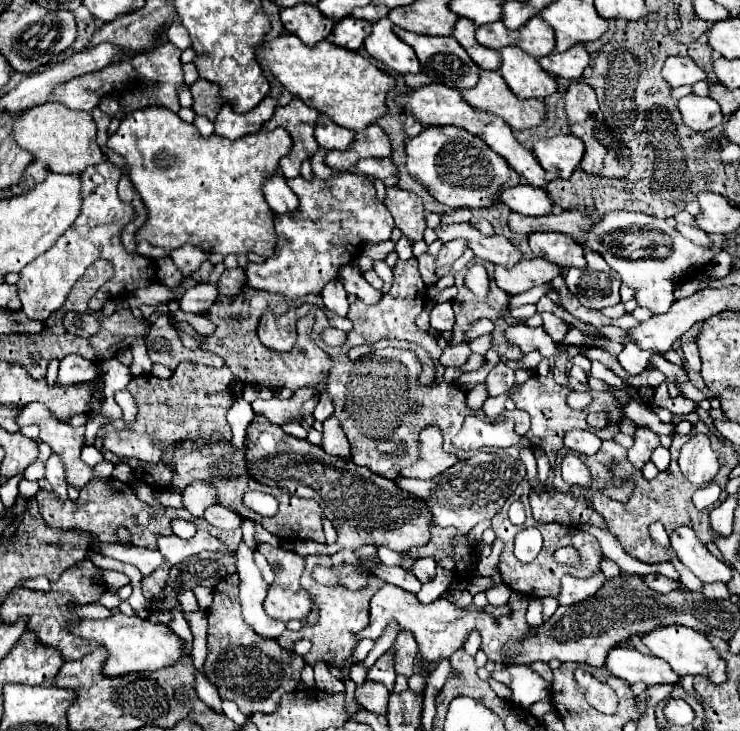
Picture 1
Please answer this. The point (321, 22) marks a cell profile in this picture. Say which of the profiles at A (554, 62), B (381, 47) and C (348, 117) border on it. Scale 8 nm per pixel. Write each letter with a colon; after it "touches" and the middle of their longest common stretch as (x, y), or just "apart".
A: apart
B: apart
C: touches (303, 40)

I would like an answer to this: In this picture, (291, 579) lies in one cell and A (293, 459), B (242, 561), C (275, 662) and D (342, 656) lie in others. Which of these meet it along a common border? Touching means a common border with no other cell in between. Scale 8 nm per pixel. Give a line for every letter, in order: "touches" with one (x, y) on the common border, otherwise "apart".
A: touches (298, 554)
B: touches (265, 611)
C: apart
D: touches (300, 581)

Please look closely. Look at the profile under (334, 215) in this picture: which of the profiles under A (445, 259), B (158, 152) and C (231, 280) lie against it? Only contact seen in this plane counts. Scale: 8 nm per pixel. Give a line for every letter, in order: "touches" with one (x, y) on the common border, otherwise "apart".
A: apart
B: touches (278, 238)
C: touches (246, 277)

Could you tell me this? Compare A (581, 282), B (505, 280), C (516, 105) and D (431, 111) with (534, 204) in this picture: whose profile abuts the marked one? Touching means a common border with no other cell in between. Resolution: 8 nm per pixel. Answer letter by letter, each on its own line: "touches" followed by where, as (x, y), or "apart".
A: apart
B: apart
C: apart
D: touches (535, 185)

